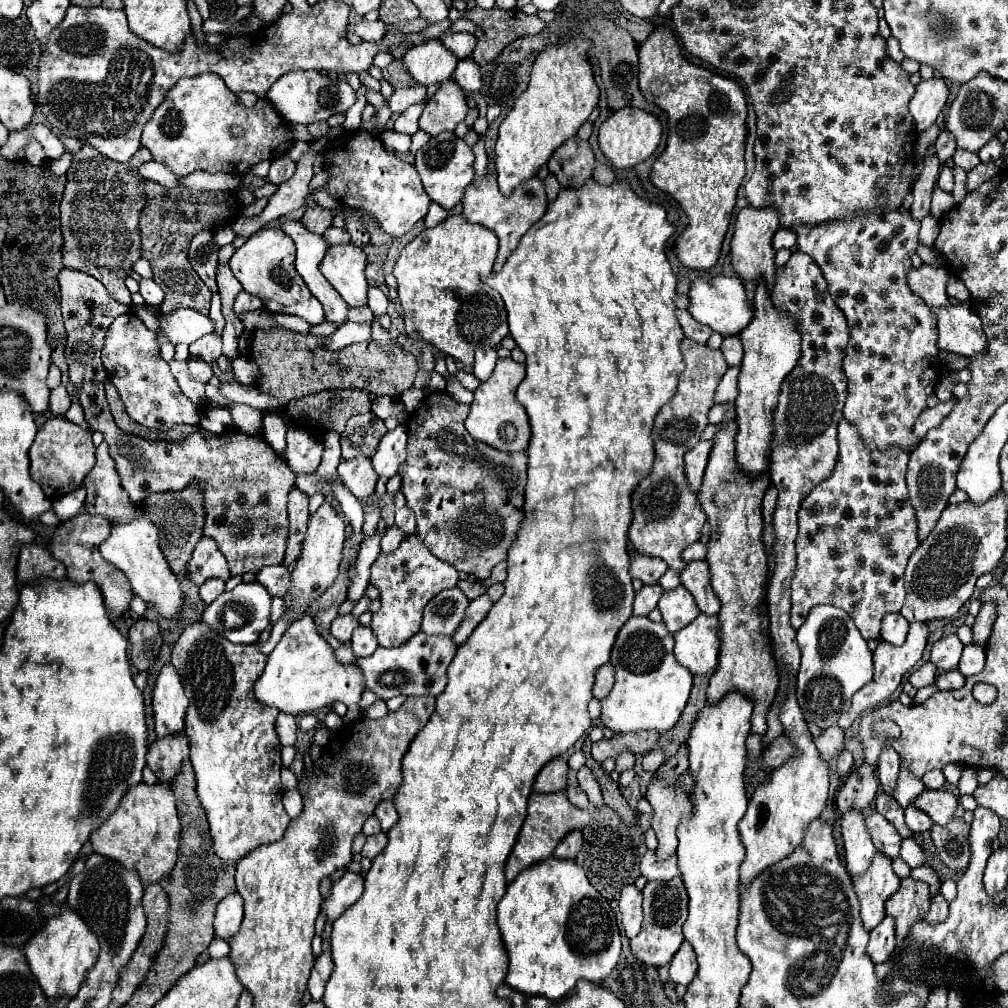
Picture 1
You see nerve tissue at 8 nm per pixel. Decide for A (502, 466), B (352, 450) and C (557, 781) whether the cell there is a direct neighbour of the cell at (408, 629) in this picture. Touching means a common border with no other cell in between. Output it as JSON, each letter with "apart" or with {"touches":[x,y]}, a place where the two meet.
{"A":{"touches":[435,555]},"B":"apart","C":"apart"}

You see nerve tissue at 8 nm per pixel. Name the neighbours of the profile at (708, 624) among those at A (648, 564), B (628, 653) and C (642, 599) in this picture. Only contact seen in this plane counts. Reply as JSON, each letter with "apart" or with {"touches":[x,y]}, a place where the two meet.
{"A":"apart","B":{"touches":[676,659]},"C":"apart"}

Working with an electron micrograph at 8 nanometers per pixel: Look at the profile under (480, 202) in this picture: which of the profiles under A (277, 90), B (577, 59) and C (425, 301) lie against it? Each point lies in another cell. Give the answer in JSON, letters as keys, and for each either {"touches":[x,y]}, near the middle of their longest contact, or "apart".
{"A":"apart","B":{"touches":[514,189]},"C":{"touches":[491,231]}}

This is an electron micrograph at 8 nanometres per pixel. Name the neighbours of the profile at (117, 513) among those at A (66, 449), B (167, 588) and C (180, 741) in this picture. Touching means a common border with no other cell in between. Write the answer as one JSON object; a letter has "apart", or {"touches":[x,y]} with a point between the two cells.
{"A":{"touches":[91,468]},"B":{"touches":[128,521]},"C":"apart"}

